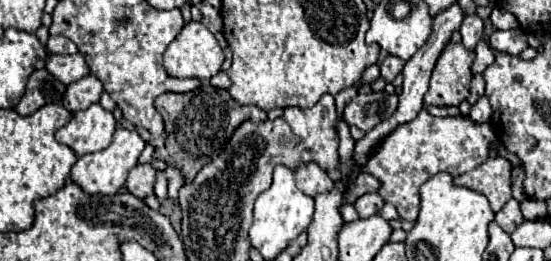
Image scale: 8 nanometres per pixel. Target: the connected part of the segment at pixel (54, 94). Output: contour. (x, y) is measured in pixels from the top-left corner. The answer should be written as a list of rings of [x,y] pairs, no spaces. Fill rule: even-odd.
[[[36,70],[26,84],[26,94],[16,106],[16,112],[22,116],[34,114],[38,108],[46,104],[62,104],[62,96],[66,92],[66,84],[60,80],[54,80],[50,72],[46,70]]]

